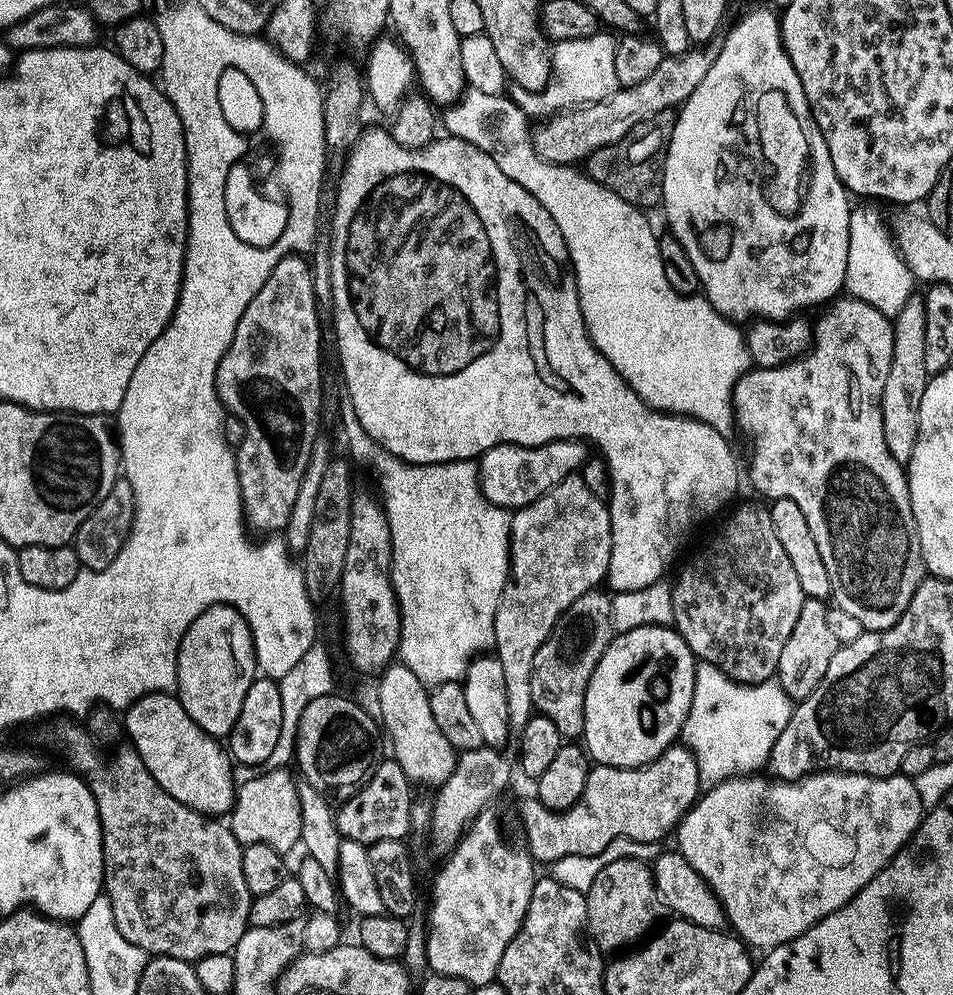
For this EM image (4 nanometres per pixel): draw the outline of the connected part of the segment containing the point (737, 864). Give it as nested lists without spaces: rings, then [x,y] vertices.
[[[817,770],[811,776],[803,776],[801,780],[780,780],[760,775],[764,774],[731,776],[729,780],[711,785],[677,824],[674,841],[676,840],[675,847],[684,855],[686,862],[690,862],[690,866],[694,866],[698,874],[702,874],[704,881],[712,887],[712,892],[719,897],[731,931],[753,949],[771,950],[779,944],[798,938],[803,932],[810,930],[810,926],[834,914],[834,910],[846,906],[850,898],[857,896],[868,885],[870,878],[874,878],[885,868],[900,853],[901,848],[915,837],[916,829],[920,827],[920,822],[926,815],[926,809],[920,800],[915,779],[903,774],[864,776],[861,772]]]

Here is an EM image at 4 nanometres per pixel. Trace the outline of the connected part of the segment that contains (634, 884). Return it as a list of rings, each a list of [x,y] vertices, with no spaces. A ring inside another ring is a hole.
[[[634,856],[618,858],[618,862],[602,866],[598,878],[594,878],[586,895],[588,897],[586,932],[591,943],[604,954],[612,954],[635,945],[637,943],[635,940],[639,936],[647,937],[653,931],[652,923],[666,912],[666,905],[656,889],[651,867]],[[615,948],[620,949],[615,950]]]

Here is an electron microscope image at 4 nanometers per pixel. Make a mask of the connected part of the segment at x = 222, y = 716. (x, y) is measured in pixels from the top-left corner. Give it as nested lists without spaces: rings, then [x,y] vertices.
[[[215,604],[194,618],[176,655],[176,688],[186,714],[190,714],[206,734],[227,737],[234,722],[238,722],[242,698],[246,698],[246,690],[250,690],[257,676],[252,631],[237,608],[231,604]]]

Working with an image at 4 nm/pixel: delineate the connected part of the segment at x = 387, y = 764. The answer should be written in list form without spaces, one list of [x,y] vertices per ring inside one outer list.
[[[394,758],[379,761],[371,776],[349,800],[343,801],[335,809],[336,829],[345,840],[353,840],[365,846],[374,842],[387,840],[404,840],[412,827],[413,781],[402,770],[402,766]]]

